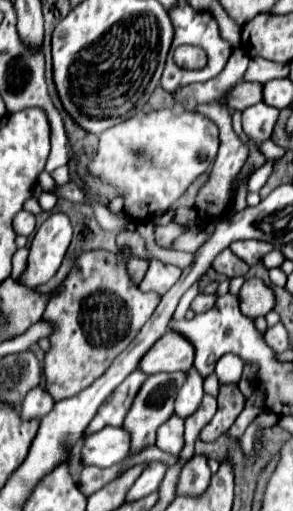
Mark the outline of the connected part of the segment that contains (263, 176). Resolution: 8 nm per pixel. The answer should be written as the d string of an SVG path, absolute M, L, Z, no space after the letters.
M266 159L266 163L250 177L250 183L248 183L248 191L260 191L262 185L268 181L270 173L272 173L272 167L274 167L274 159Z

